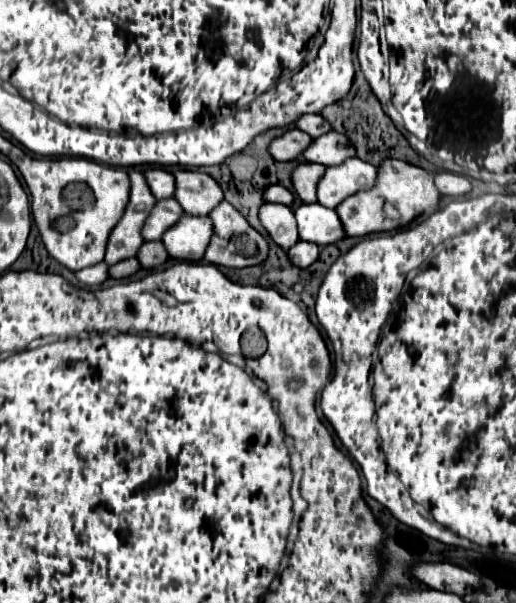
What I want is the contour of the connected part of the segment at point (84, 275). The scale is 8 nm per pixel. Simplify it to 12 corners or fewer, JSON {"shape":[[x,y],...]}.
{"shape":[[105,263],[77,271],[79,283],[101,285],[107,279]]}

